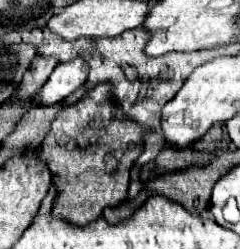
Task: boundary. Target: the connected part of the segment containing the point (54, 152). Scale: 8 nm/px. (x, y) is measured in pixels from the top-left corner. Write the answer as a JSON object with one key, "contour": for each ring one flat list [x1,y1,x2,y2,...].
{"contour":[[97,86,73,106,61,110,37,150,37,158,47,164,51,184,57,188,51,216,75,226,85,226,97,220,105,208,119,206,127,198,129,170,139,154,141,128,121,120,109,88]]}

